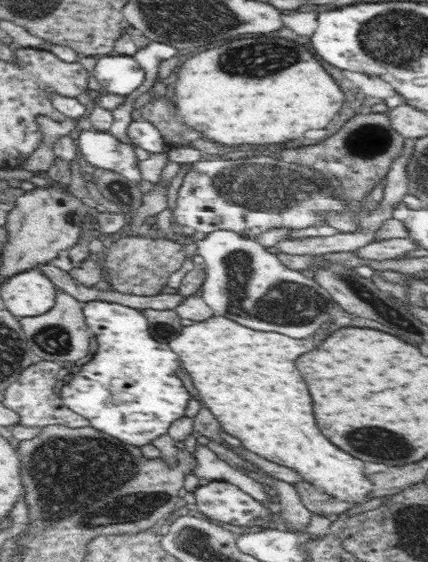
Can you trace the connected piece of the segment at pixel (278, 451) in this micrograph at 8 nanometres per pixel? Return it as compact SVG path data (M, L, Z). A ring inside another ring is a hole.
M212 315L209 319L192 322L190 326L180 329L180 335L171 340L168 346L179 356L181 366L194 380L206 406L220 422L222 430L234 436L249 451L262 459L296 470L301 479L316 486L328 495L342 499L354 506L364 504L365 496L374 488L372 476L365 477L364 462L350 458L346 452L332 448L324 434L316 428L312 420L312 400L308 388L300 386L304 380L296 372L296 358L314 350L314 342L308 338L295 339L278 332L256 332L256 329L245 327L225 316Z

